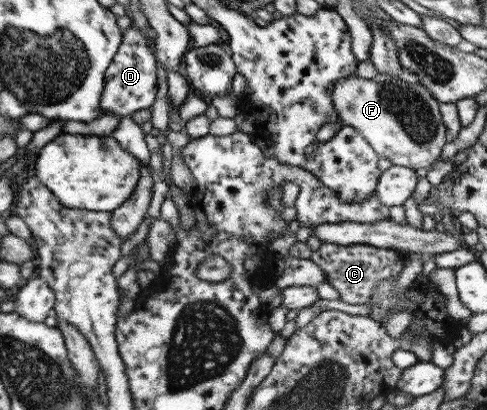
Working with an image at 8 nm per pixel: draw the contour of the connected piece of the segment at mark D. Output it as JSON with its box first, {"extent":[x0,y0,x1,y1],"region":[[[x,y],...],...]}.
{"extent":[100,26,157,117],"region":[[[130,26],[122,33],[122,44],[118,47],[104,77],[104,91],[100,99],[102,113],[120,117],[130,116],[140,109],[151,108],[157,92],[157,61],[154,47],[148,46],[146,38],[137,27]]]}

